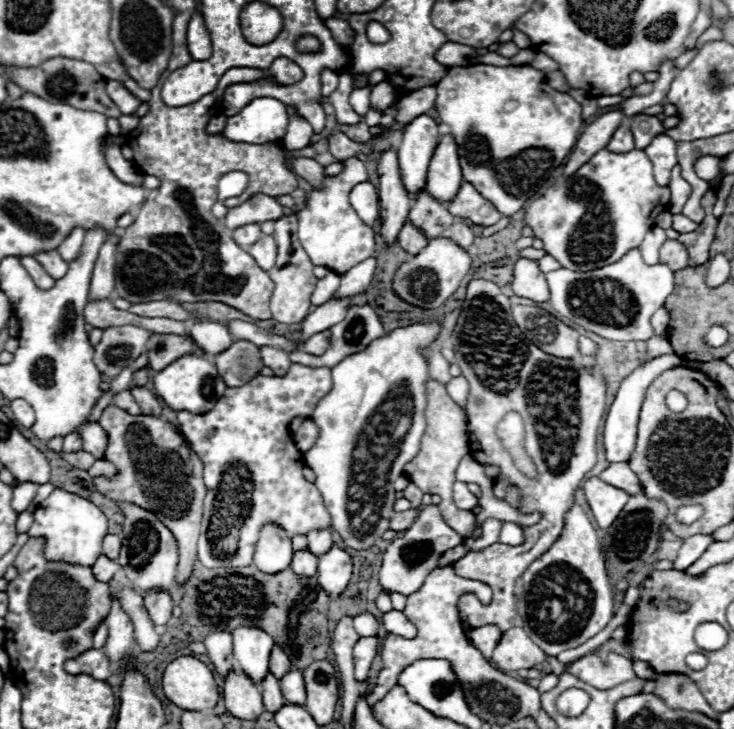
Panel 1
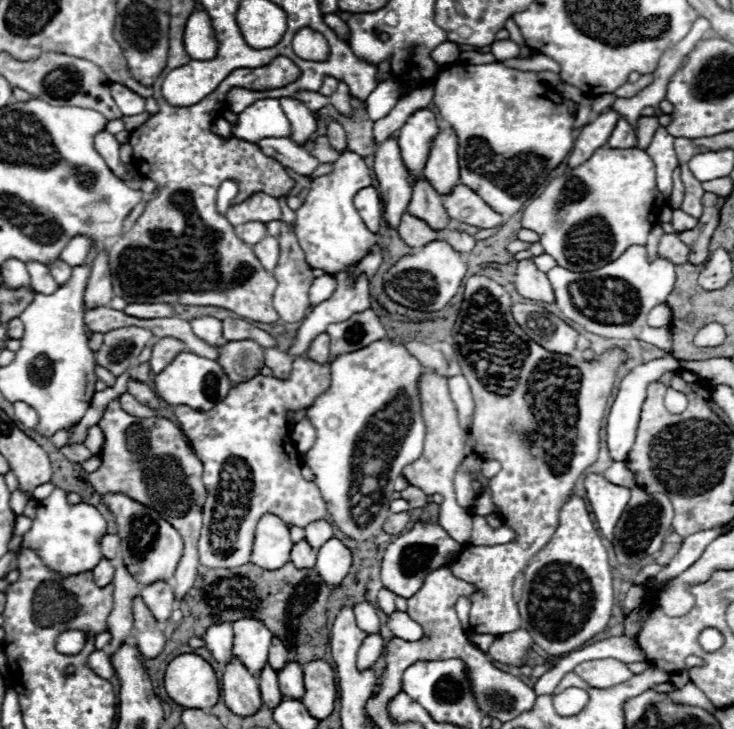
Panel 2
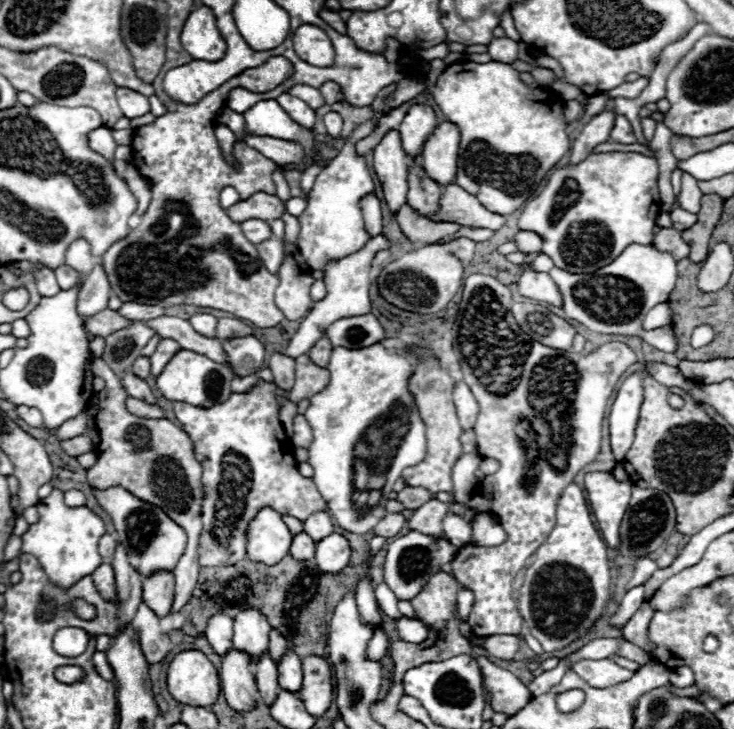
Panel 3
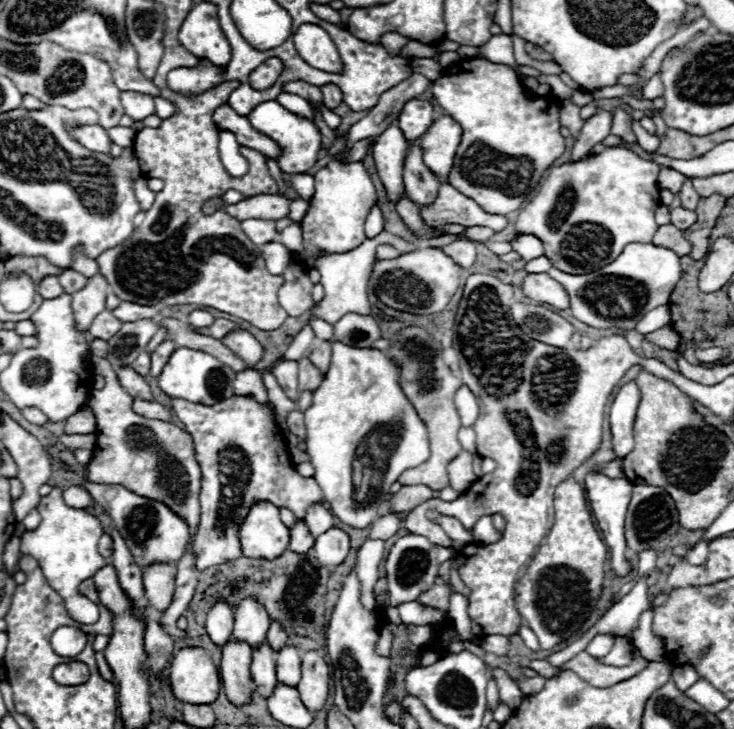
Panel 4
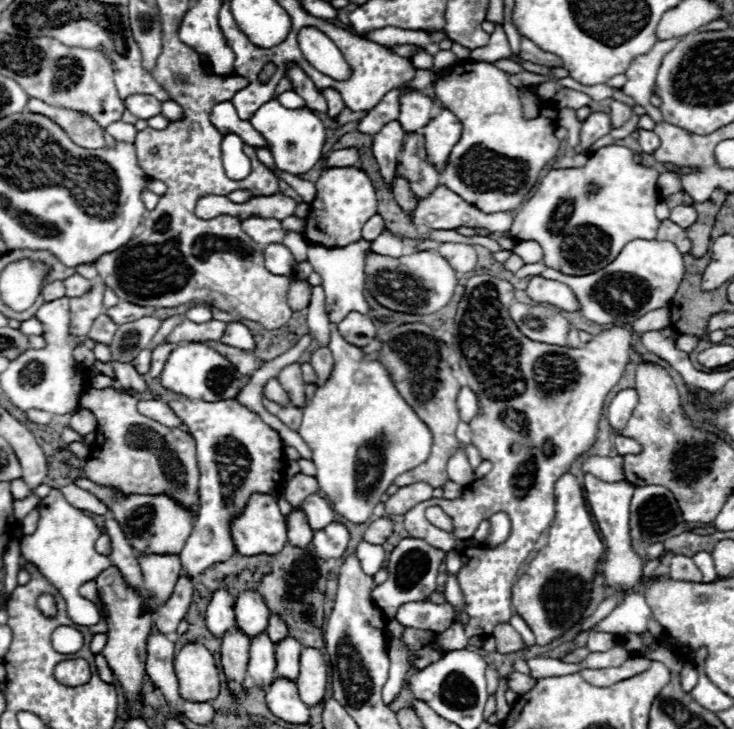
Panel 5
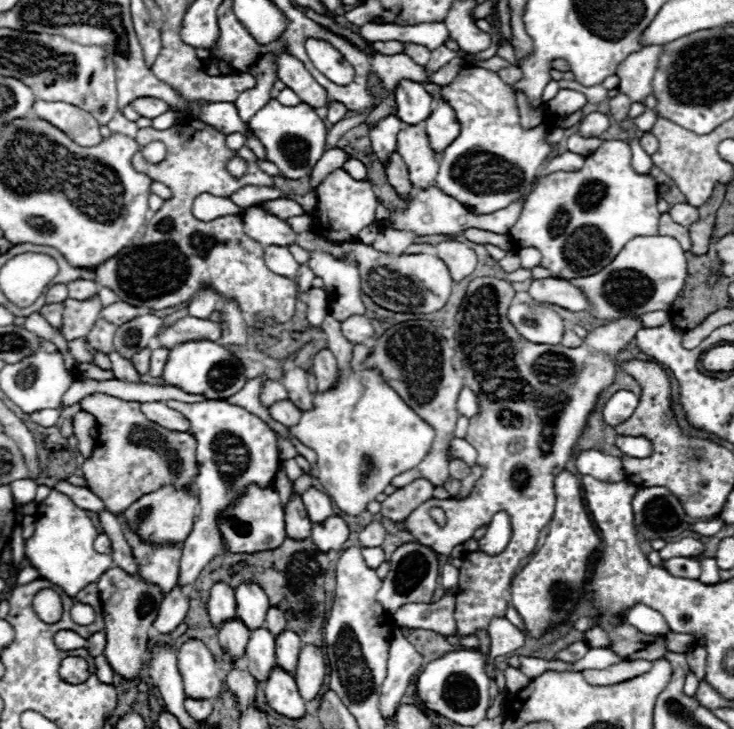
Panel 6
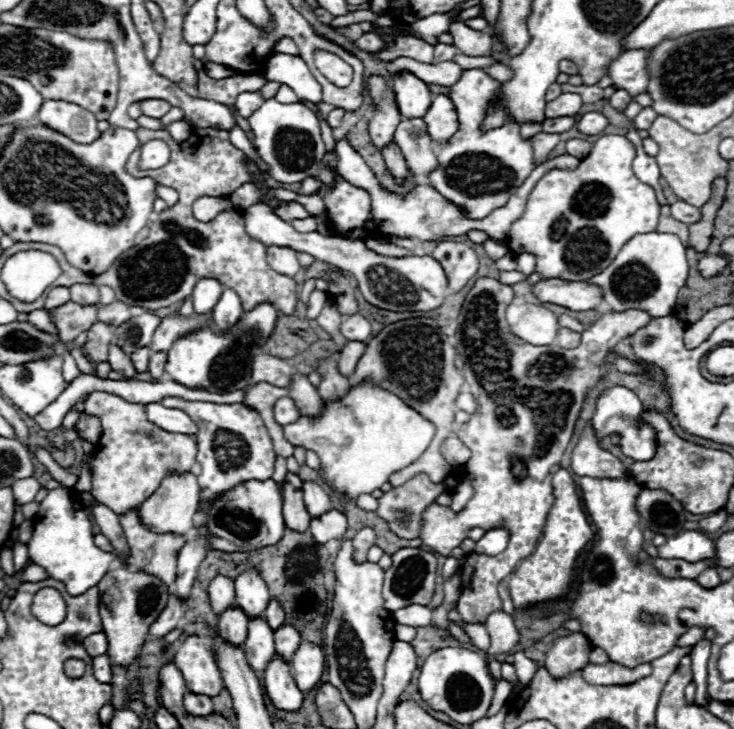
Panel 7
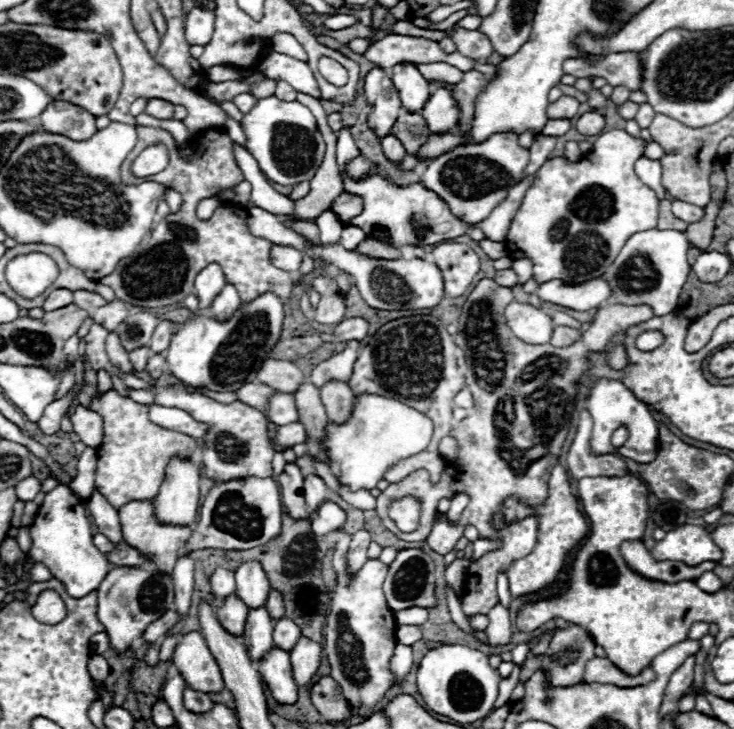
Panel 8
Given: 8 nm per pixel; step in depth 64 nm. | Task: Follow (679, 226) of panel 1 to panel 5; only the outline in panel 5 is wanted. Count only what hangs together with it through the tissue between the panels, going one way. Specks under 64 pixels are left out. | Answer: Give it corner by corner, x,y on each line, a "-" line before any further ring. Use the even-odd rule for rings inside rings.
682,204
682,206
674,206
670,210
670,220
676,222
678,226
682,226
682,228
688,228
690,224
694,224
696,218
698,218
698,214
696,214
694,206
684,206

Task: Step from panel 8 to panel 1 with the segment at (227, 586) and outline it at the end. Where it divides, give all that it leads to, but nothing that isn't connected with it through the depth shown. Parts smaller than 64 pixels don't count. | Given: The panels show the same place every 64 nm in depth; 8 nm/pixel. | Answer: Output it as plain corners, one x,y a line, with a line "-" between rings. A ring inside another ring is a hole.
222,630
222,632
212,632
204,640
208,656
212,664
216,666
216,672
226,676
234,668
234,656
232,656
232,634

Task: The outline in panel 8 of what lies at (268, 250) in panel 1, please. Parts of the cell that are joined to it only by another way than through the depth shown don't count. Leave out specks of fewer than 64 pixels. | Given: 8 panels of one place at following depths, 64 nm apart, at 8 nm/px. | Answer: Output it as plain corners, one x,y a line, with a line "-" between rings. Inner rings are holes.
274,244
272,246
272,262
274,266
286,270
286,272
296,272
300,270
300,264
302,264
302,258
304,254
292,246
278,246

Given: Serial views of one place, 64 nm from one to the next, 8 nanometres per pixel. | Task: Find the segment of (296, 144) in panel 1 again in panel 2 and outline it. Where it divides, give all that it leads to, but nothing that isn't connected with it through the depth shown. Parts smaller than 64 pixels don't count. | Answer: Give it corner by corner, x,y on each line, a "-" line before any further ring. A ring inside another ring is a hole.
282,98
280,100
282,110
286,110
286,116
290,118
292,124
292,136
296,142
306,142
310,134
316,130
316,120
312,112
296,98

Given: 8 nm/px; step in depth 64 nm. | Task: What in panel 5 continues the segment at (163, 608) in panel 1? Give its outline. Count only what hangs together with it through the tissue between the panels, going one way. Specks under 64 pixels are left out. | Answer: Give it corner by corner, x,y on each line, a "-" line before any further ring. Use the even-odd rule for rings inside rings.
138,554
138,564
144,578
144,588
154,594
160,604
168,600
174,584
180,578
182,566
176,554

